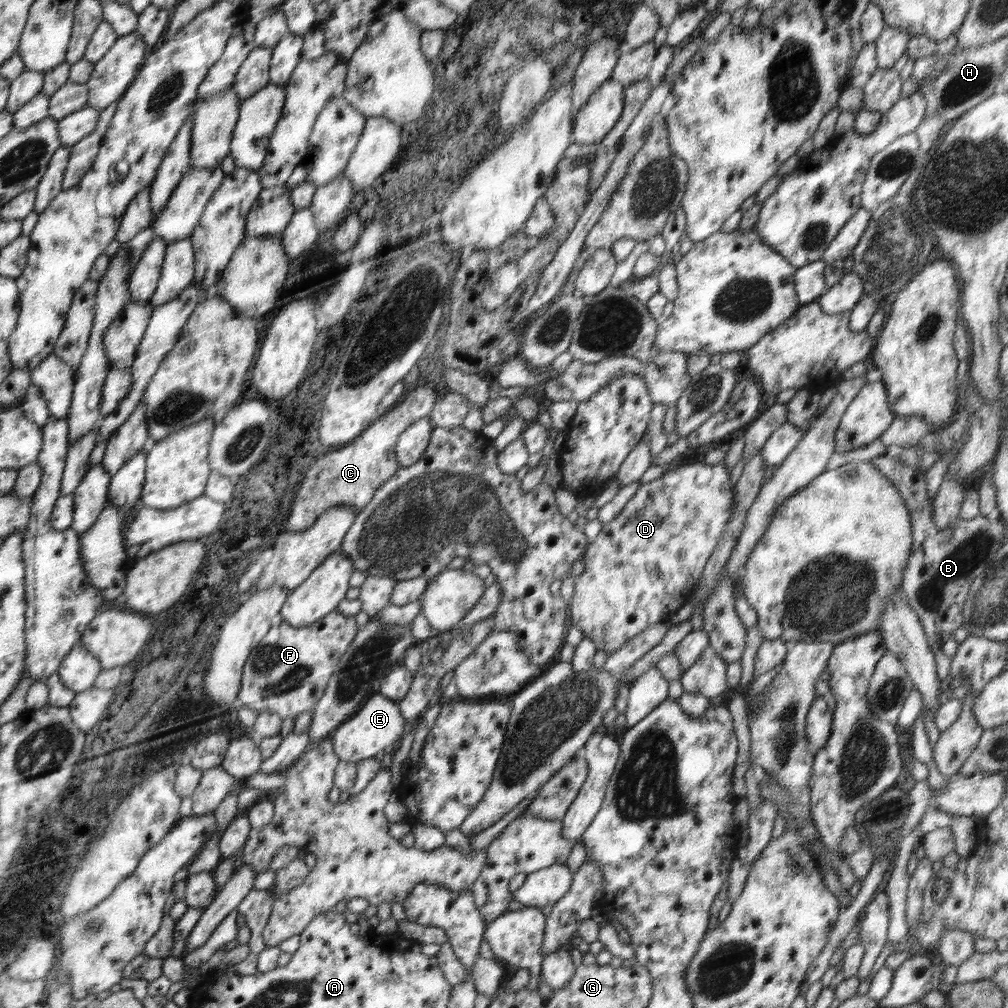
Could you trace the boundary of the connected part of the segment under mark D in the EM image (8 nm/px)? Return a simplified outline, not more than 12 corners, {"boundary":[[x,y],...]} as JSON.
{"boundary":[[680,463],[602,525],[570,620],[608,656],[694,590],[734,512]]}

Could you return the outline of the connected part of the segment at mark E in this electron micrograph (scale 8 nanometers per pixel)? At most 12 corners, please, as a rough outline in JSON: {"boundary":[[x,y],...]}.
{"boundary":[[373,693],[330,736],[336,761],[391,749],[404,730],[398,701]]}

